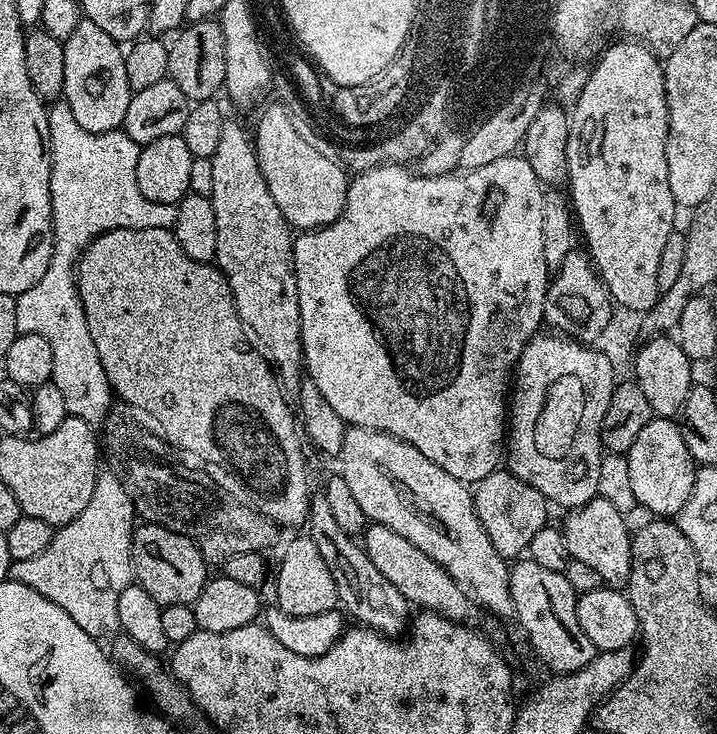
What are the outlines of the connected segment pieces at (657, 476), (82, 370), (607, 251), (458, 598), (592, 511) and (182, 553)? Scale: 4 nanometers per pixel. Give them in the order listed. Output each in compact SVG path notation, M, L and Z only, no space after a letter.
M654 418L642 431L638 438L634 438L634 446L626 453L630 466L630 486L634 490L634 498L641 509L652 512L656 518L672 518L677 512L686 506L690 494L694 490L694 478L696 477L697 463L693 460L690 450L686 450L686 442L680 433L680 425L672 418Z
M61 98L48 108L48 125L50 126L50 142L48 149L50 150L50 202L52 203L52 257L48 263L46 274L42 274L42 278L38 278L38 282L34 282L34 286L30 286L30 290L26 290L20 296L16 297L16 313L18 314L17 333L33 332L34 334L42 334L42 338L46 338L46 342L50 342L50 350L54 353L54 370L52 371L51 383L58 386L58 390L62 390L62 394L66 398L66 410L70 416L77 416L87 422L87 424L99 425L108 417L109 410L112 409L114 403L114 393L108 384L106 378L106 370L102 370L102 358L98 358L98 346L94 346L94 338L90 338L90 326L86 326L86 314L82 310L82 302L80 295L76 289L76 265L80 262L80 257L85 248L98 239L104 232L110 230L118 230L119 228L133 228L134 230L142 230L143 228L167 228L171 229L176 222L176 205L175 204L159 204L158 202L150 202L150 198L146 198L142 194L142 190L138 190L138 178L136 171L138 170L138 158L140 157L141 145L134 141L122 130L87 132L83 128L81 121L72 112L71 107L64 98Z
M624 38L621 44L612 44L604 53L600 56L600 61L592 68L592 73L588 76L588 81L580 88L580 93L576 96L576 105L570 108L567 113L569 122L569 138L566 139L566 162L568 163L568 179L566 181L567 187L572 187L572 194L570 192L570 208L574 213L575 219L578 221L578 232L582 237L584 235L584 240L588 243L588 248L586 247L587 255L590 257L595 269L600 274L601 280L604 281L605 286L608 288L608 294L612 297L613 301L617 305L620 304L624 308L640 308L639 310L647 310L654 306L656 299L660 297L660 287L658 286L658 262L662 259L662 249L666 246L666 238L670 238L670 234L674 231L674 224L672 224L672 219L675 218L676 212L678 213L678 205L674 194L670 194L670 174L666 170L666 138L668 137L668 107L666 106L666 86L664 85L664 66L661 57L655 56L649 48L644 47L643 44L631 39Z
M369 523L362 532L362 547L370 562L374 562L374 567L398 589L398 594L406 597L409 605L426 612L439 612L449 620L464 622L469 619L470 601L458 582L454 582L454 578L450 578L450 574L446 574L438 562L422 554L414 542L406 542L402 534L394 534L394 530L386 526Z
M599 498L586 502L581 508L571 509L562 523L568 555L586 566L594 566L601 581L608 586L620 586L627 581L632 565L632 537L625 513L614 510L610 502Z
M141 523L132 534L132 571L135 583L141 584L154 598L154 602L165 604L195 604L198 594L202 594L204 585L210 579L209 561L204 559L198 546L190 538L178 534L174 530L166 530L160 524Z

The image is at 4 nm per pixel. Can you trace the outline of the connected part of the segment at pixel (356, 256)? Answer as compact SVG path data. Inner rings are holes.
M520 154L507 156L498 162L490 162L487 166L478 166L467 170L448 170L445 171L445 176L412 176L411 170L411 167L403 164L388 164L386 169L371 168L359 173L349 183L346 206L342 210L340 217L334 223L325 226L325 228L301 231L293 239L292 265L294 266L296 285L298 286L300 341L304 347L303 367L306 369L307 379L312 380L314 386L318 386L318 390L322 392L322 398L326 398L326 402L330 404L330 410L334 410L334 414L338 414L338 418L342 418L345 425L353 428L369 428L375 432L390 434L393 441L400 443L401 440L404 443L401 445L407 446L409 449L417 448L422 450L422 454L426 454L426 458L430 458L430 462L442 466L442 470L446 470L446 474L458 478L464 484L475 486L479 484L482 478L486 478L491 472L497 471L501 467L502 445L506 440L506 401L510 396L510 377L520 360L522 350L528 345L529 340L541 331L544 324L544 303L546 302L550 279L550 270L546 266L546 258L542 258L542 198L544 197L545 189L542 187L539 178L531 170L530 164Z

